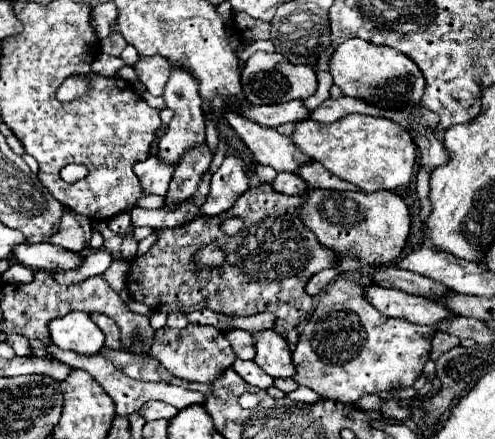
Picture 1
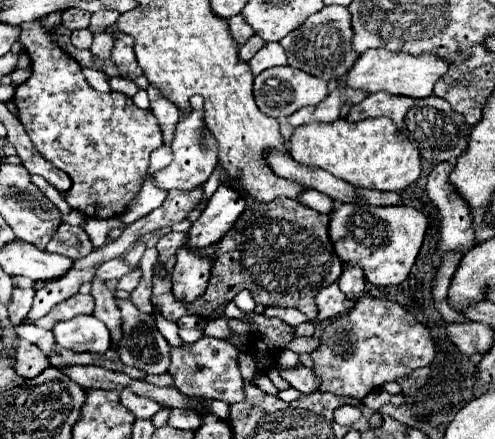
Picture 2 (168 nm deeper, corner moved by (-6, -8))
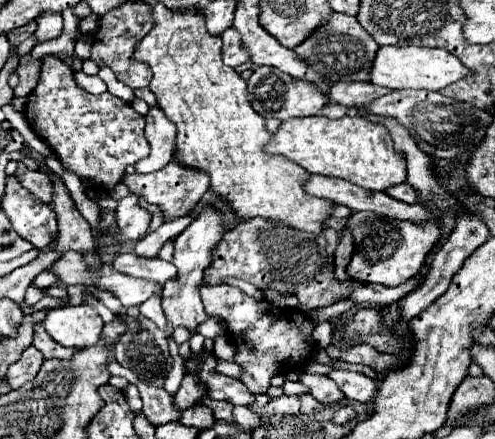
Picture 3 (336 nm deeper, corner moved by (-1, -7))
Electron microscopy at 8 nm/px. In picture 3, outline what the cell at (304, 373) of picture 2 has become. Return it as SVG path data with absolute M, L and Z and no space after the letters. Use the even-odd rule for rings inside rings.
M301 373L301 383L309 387L309 393L327 405L337 405L345 395L343 391L337 387L337 383L329 377L321 377L321 375L309 375L309 373Z

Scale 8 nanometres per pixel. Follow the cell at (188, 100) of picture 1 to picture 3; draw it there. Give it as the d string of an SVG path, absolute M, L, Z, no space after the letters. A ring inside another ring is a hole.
M175 159L163 167L161 171L157 173L149 173L149 175L125 175L123 183L129 187L131 193L135 195L143 195L149 203L157 205L163 213L163 221L173 221L177 217L185 217L189 215L195 205L201 201L203 193L209 189L209 175L203 173L203 171L197 171L197 169L189 169L189 167L183 167L179 165Z

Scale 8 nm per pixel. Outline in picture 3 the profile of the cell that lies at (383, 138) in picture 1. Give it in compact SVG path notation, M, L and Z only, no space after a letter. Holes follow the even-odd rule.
M323 115L287 119L279 125L263 151L283 155L313 175L347 179L369 191L385 191L387 187L403 183L407 175L405 157L393 149L387 129L359 115L341 119L327 119Z

